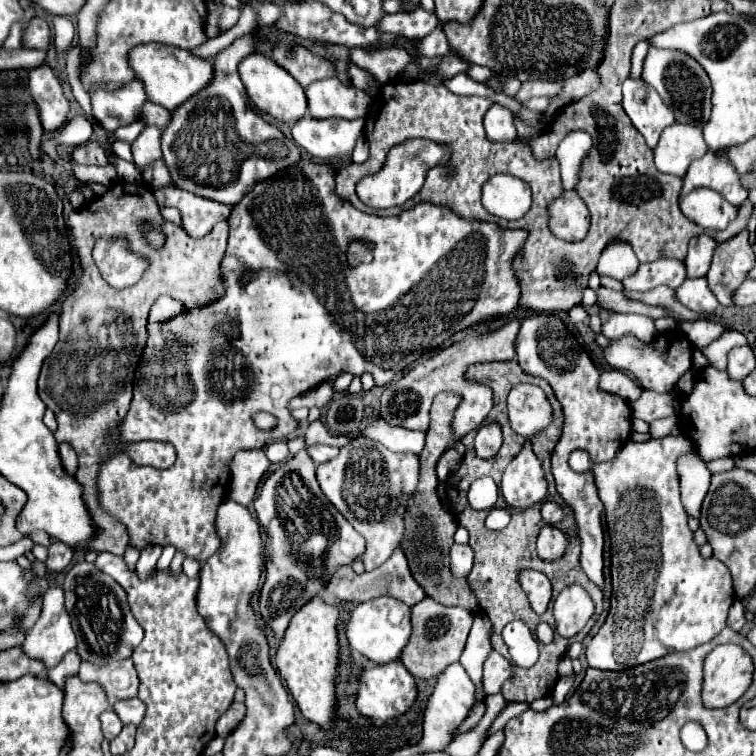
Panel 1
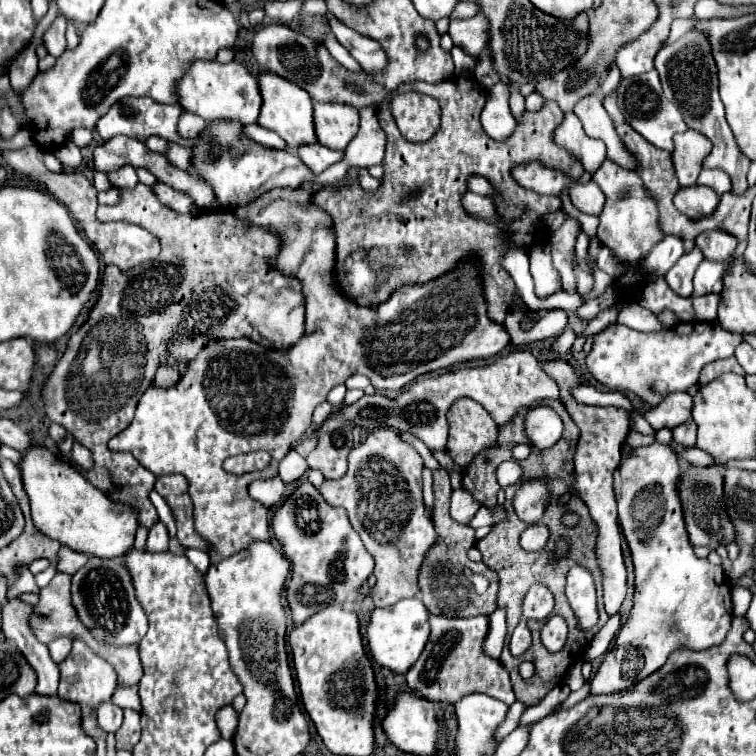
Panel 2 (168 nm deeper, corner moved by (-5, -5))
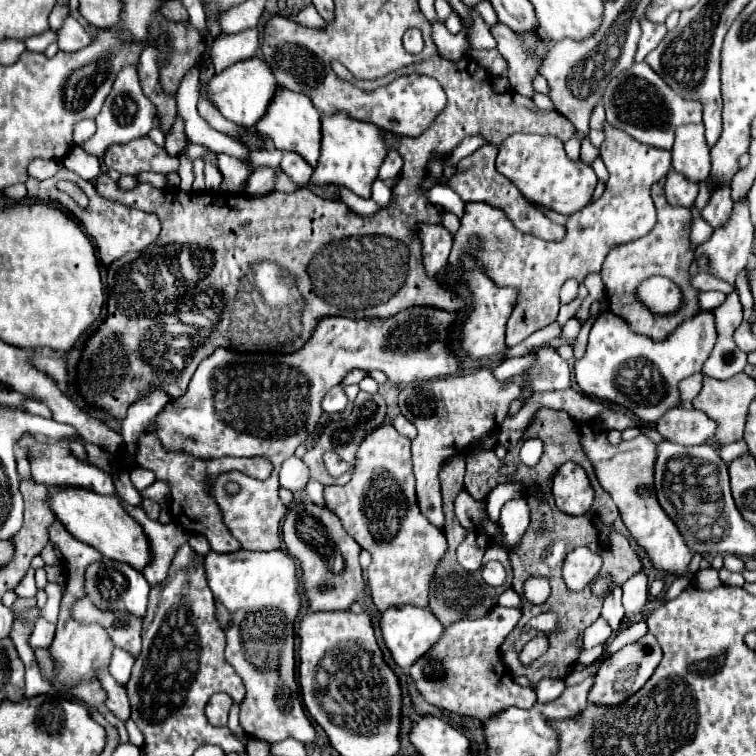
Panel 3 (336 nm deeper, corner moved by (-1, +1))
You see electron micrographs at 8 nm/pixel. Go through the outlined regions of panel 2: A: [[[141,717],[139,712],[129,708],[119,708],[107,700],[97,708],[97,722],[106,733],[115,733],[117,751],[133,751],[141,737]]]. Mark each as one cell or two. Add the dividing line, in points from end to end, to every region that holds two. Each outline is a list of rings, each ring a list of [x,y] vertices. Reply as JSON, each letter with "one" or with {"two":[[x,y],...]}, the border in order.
{"A":{"two":[[123,709],[121,723],[114,732]]}}

